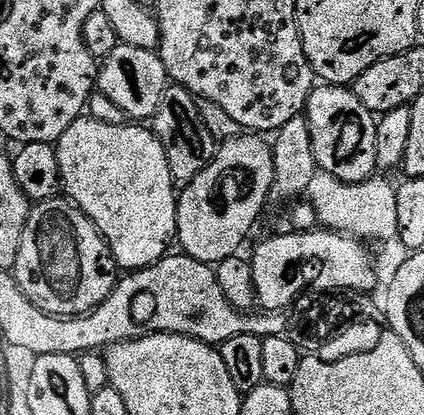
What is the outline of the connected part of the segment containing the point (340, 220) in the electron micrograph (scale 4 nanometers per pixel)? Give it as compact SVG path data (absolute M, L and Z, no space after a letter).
M319 169L315 172L313 179L311 183L309 184L309 190L308 190L308 201L314 208L317 216L318 223L328 231L334 231L334 232L340 232L343 235L350 235L352 237L361 239L361 240L392 240L394 241L398 237L398 230L397 230L397 198L396 198L396 187L393 184L389 184L385 179L386 177L383 176L374 176L370 179L366 180L363 183L359 184L351 184L351 183L343 183L337 178L333 178L331 174L329 174L327 171L323 169Z

